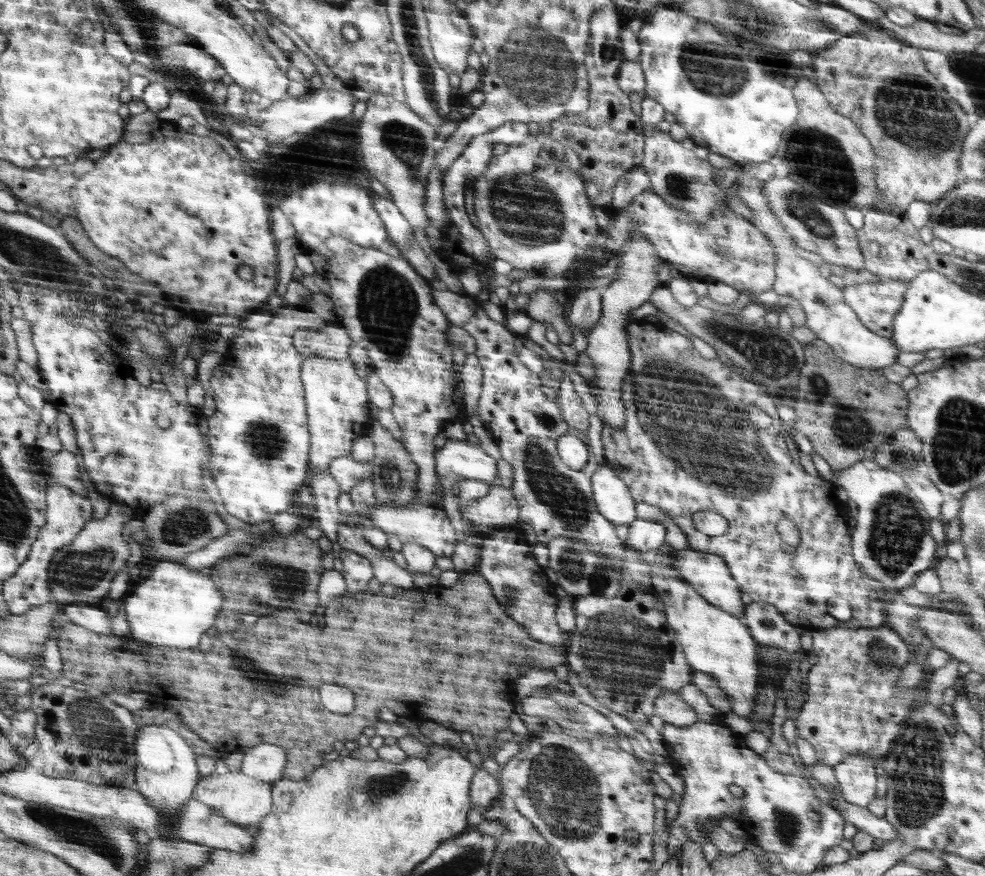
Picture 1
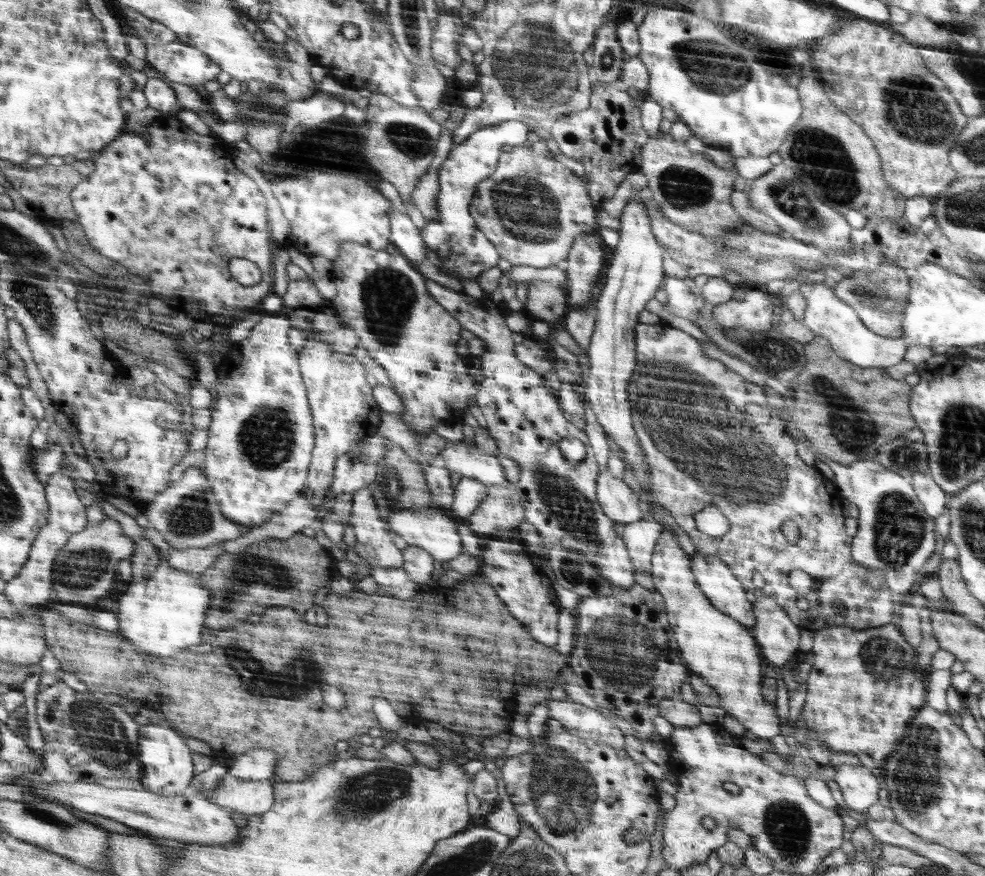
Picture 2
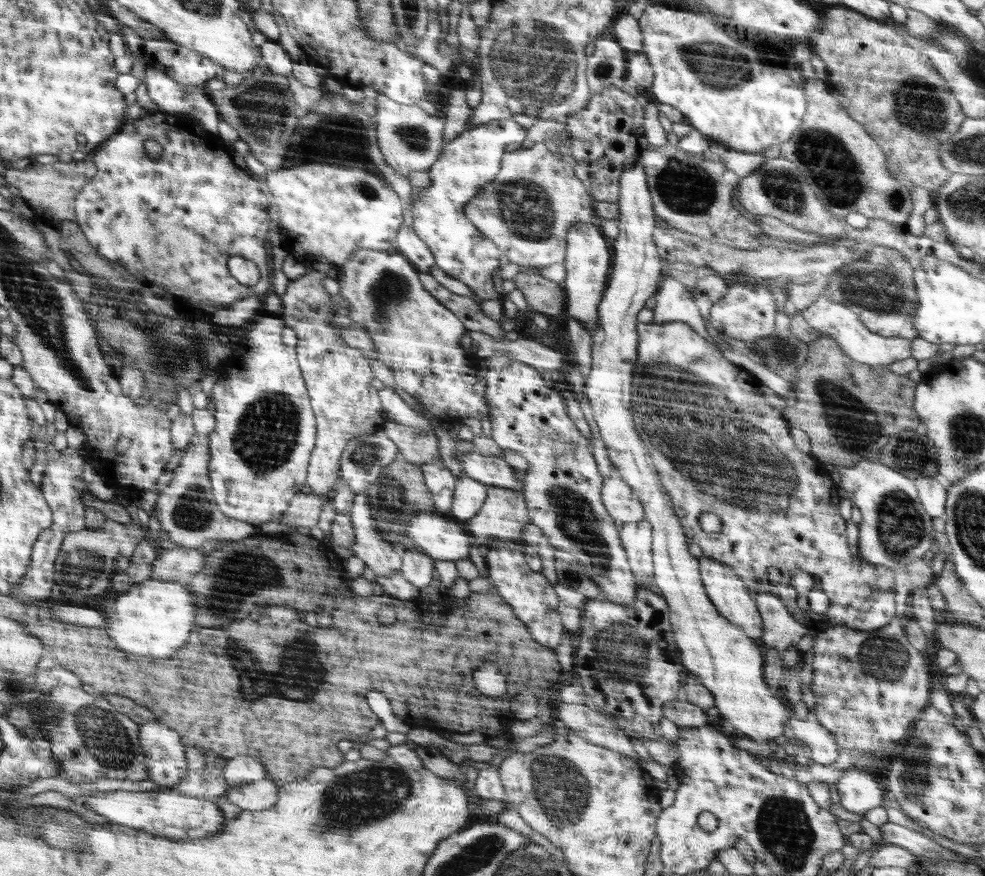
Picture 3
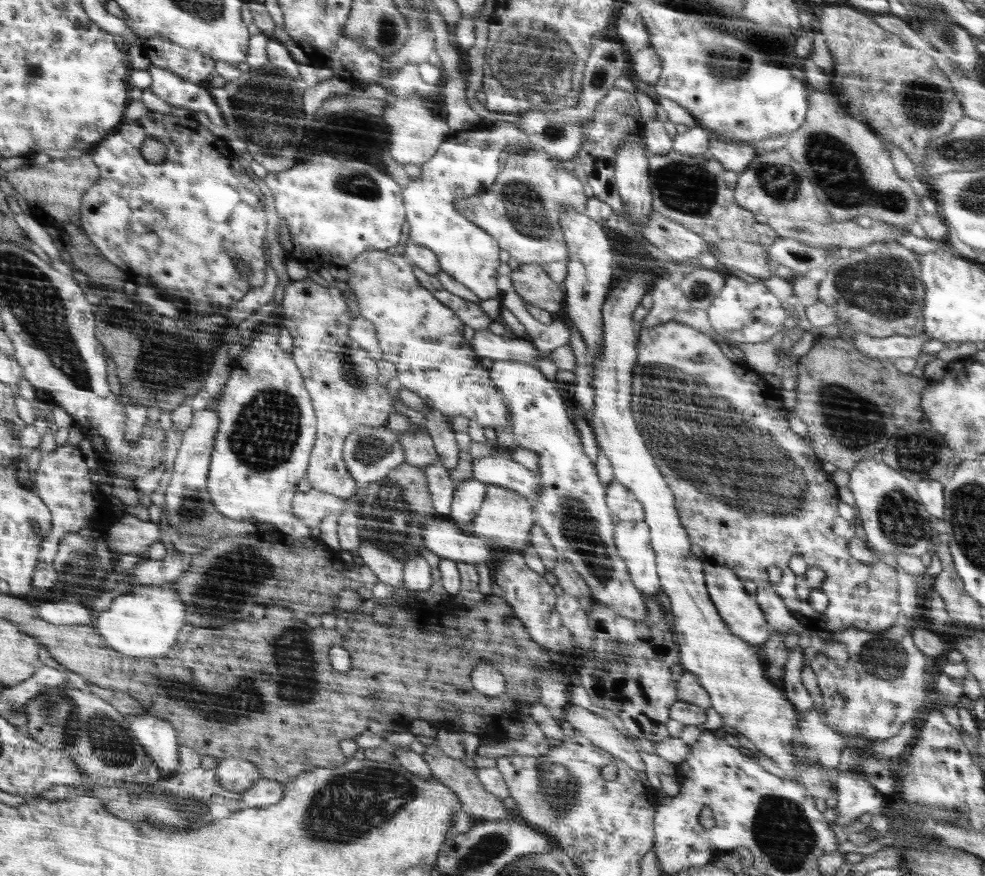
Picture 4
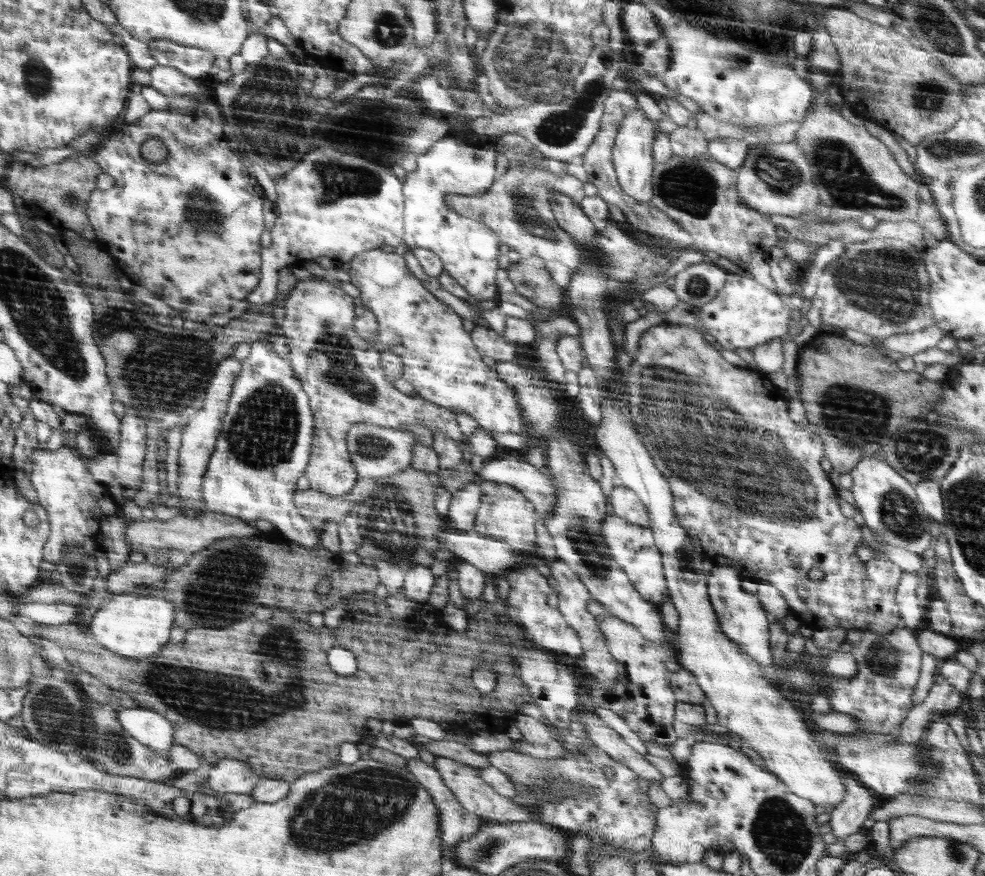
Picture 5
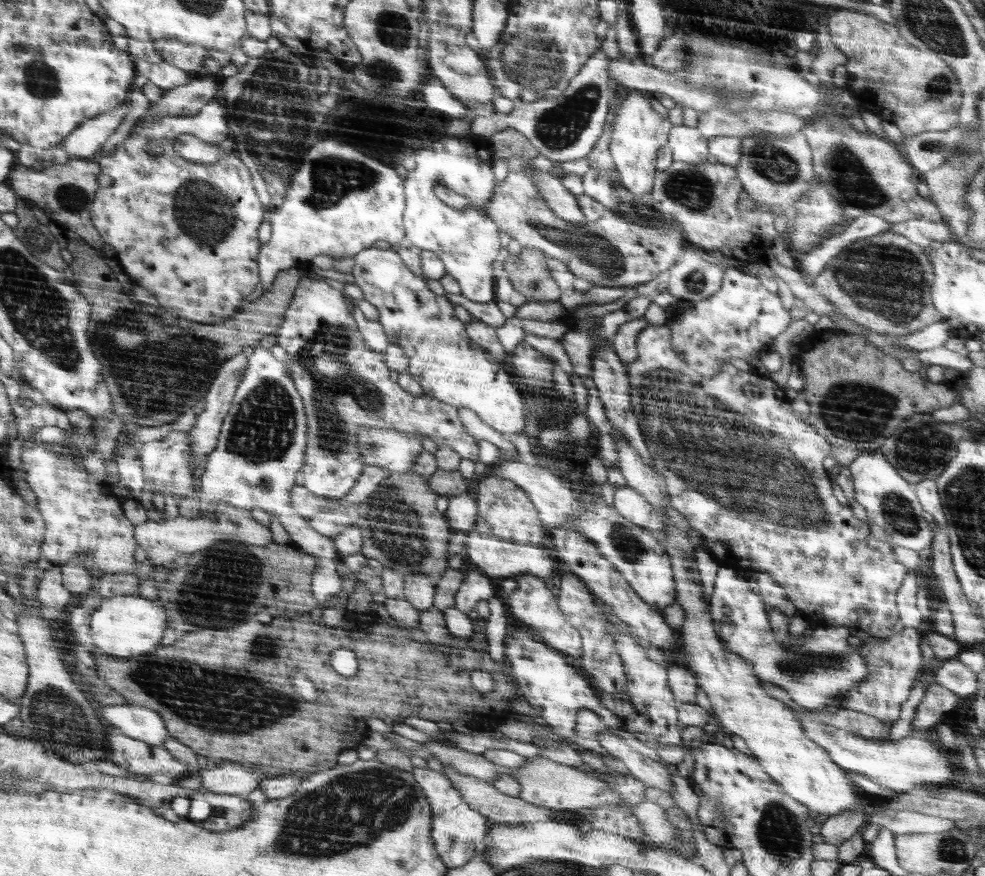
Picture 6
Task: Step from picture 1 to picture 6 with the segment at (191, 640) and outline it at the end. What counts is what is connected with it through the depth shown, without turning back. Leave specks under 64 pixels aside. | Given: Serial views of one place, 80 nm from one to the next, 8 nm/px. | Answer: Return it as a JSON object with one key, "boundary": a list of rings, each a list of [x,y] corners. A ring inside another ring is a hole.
{"boundary":[[[139,594],[102,598],[102,604],[91,616],[89,632],[96,650],[118,659],[132,659],[156,651],[169,620],[159,599],[149,600]]]}

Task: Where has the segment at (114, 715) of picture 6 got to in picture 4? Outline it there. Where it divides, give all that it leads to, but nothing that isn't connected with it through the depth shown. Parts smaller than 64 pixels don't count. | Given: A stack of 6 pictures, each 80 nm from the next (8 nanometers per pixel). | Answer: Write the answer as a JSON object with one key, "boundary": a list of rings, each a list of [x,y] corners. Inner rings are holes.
{"boundary":[[[142,714],[131,720],[130,730],[138,743],[146,750],[152,763],[161,769],[164,779],[174,776],[180,770],[178,764],[177,731],[170,722],[153,714]]]}

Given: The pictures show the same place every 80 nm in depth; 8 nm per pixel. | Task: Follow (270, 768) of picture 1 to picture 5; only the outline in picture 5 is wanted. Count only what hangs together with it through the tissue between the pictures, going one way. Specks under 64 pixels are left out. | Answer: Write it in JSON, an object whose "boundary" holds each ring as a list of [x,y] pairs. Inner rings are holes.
{"boundary":[[[223,759],[207,770],[208,785],[218,794],[249,794],[262,778],[252,767],[234,759]]]}

